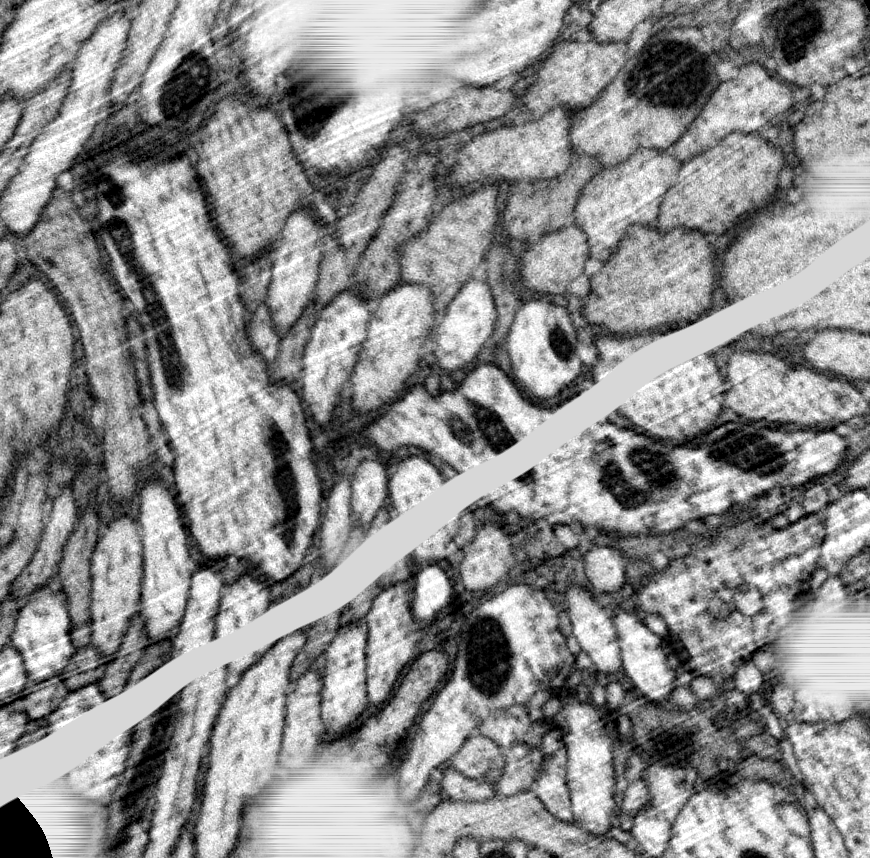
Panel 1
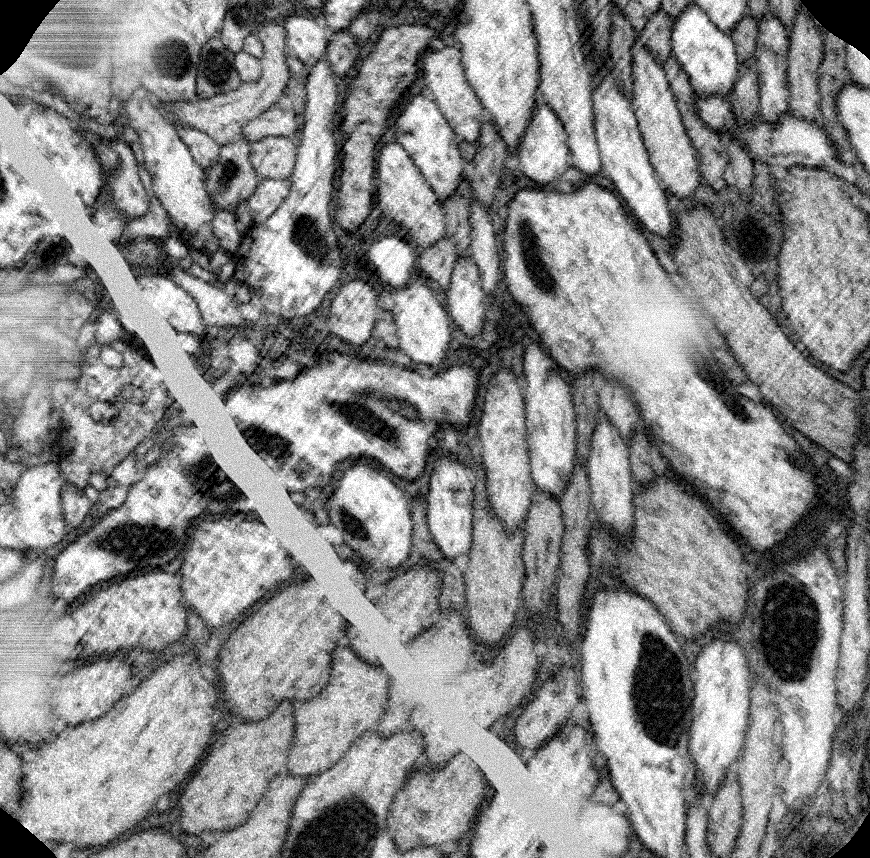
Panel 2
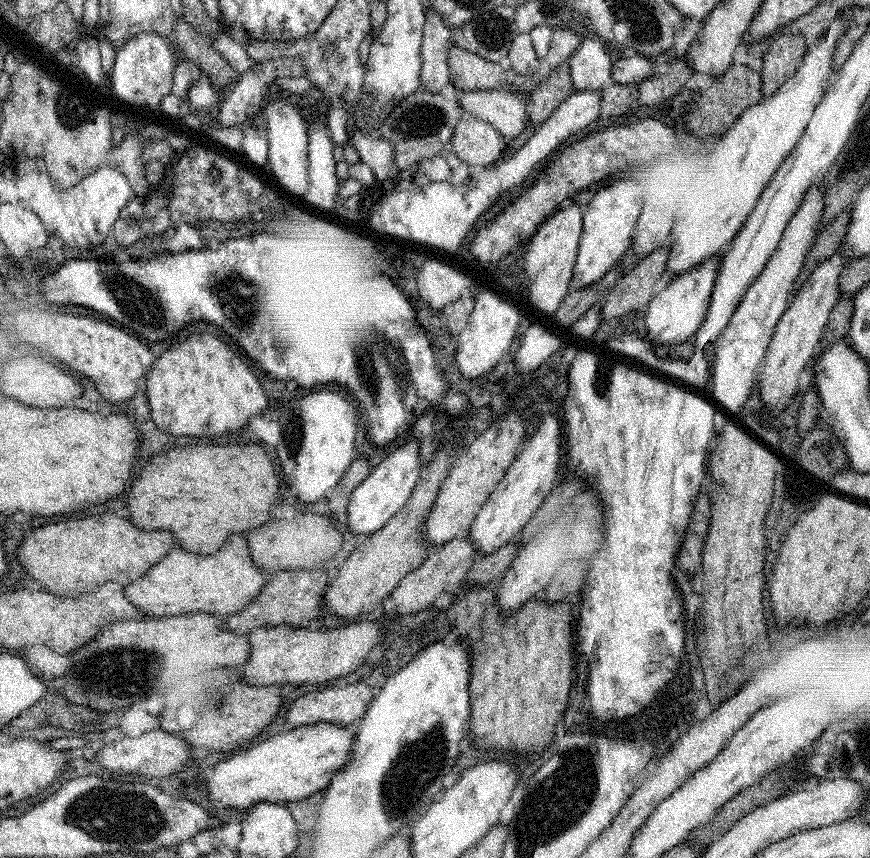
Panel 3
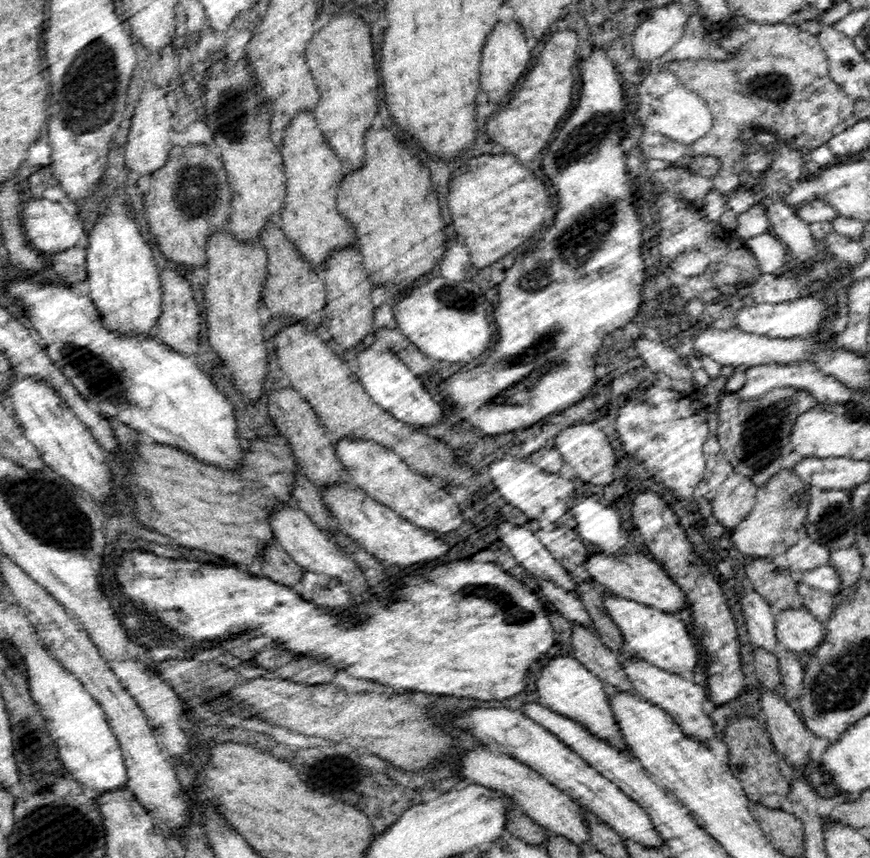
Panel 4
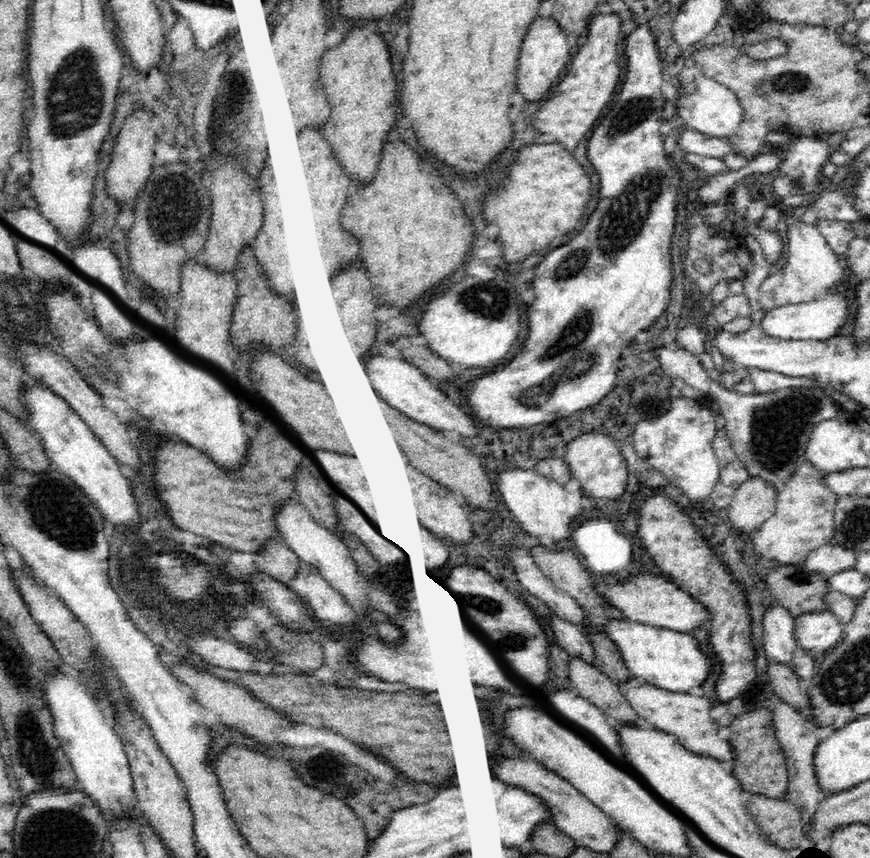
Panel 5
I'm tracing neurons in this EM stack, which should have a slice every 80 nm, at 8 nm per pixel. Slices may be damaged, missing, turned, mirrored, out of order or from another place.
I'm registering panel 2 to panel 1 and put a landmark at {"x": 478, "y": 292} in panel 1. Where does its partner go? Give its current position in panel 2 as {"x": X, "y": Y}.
{"x": 456, "y": 559}

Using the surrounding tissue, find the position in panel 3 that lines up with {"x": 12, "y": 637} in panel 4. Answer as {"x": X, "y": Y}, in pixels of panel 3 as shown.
{"x": 694, "y": 806}

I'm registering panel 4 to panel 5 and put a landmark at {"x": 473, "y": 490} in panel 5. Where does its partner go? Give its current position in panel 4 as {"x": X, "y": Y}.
{"x": 474, "y": 489}

